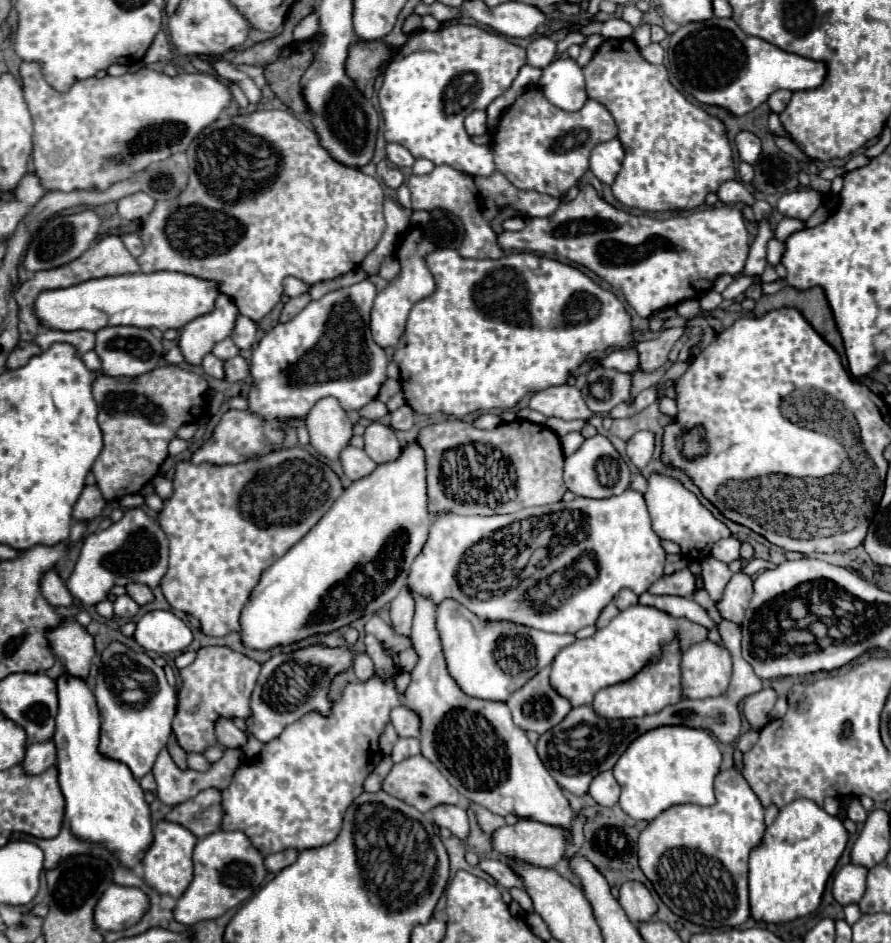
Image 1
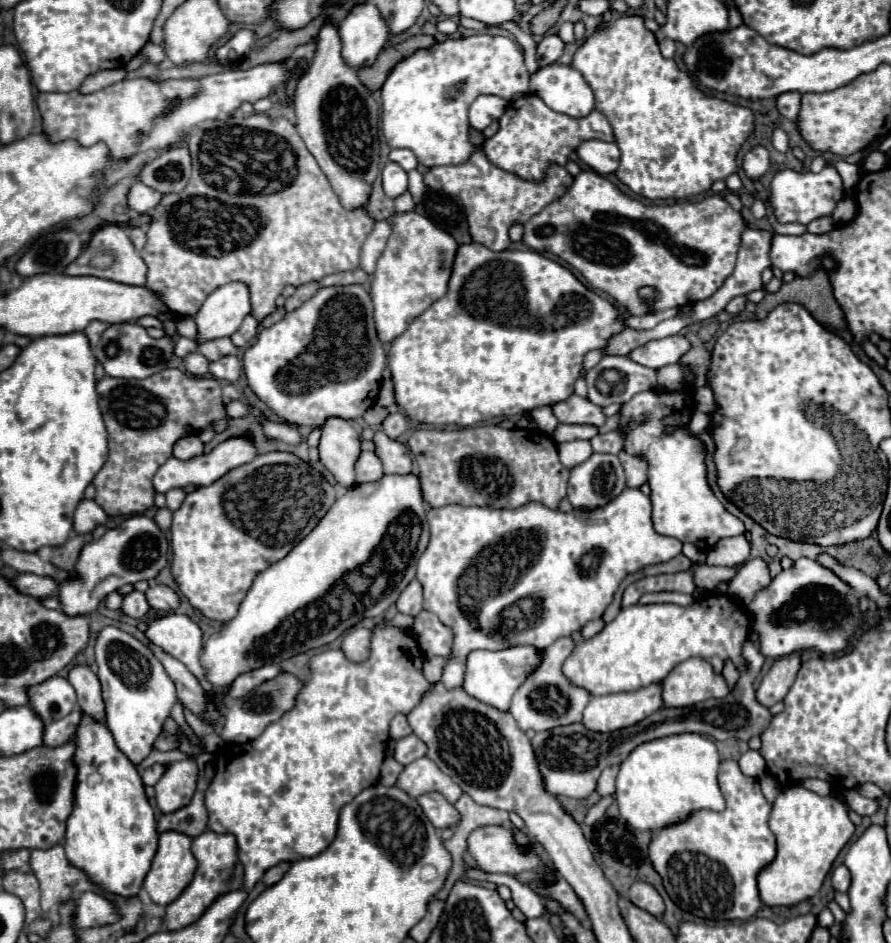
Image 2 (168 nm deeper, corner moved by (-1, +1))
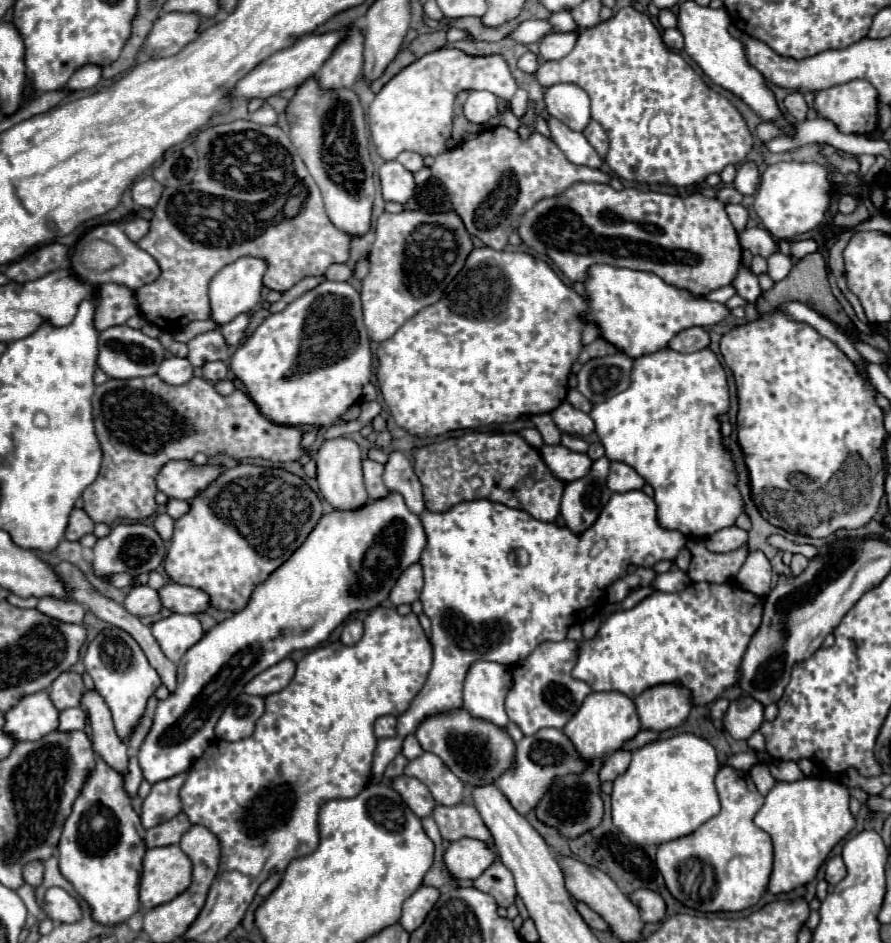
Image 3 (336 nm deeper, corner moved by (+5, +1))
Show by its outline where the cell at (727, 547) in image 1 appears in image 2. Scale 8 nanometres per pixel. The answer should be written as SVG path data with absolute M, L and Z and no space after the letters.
M745 535L725 537L721 539L707 555L707 565L727 565L737 567L749 559L751 545L745 539Z

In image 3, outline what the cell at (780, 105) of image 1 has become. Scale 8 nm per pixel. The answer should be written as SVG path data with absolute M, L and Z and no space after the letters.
M791 93L791 95L787 95L787 97L783 99L783 105L785 105L785 111L787 111L791 117L795 117L797 121L805 121L805 117L807 117L807 103L805 103L805 99L803 99L801 93Z

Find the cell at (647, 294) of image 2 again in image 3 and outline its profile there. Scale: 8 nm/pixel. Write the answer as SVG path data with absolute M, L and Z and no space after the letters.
M597 265L589 269L585 289L589 295L589 311L585 317L599 325L603 339L633 359L663 349L681 329L715 325L729 315L729 309L723 303L697 301L689 291L669 287L657 275L643 271Z

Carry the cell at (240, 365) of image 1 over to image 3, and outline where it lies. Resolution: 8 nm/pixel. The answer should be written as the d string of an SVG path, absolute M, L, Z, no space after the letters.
M213 361L213 363L205 363L203 367L201 367L201 371L203 371L203 377L207 379L207 381L221 381L221 379L227 379L227 371L229 371L229 367L223 363L223 361Z

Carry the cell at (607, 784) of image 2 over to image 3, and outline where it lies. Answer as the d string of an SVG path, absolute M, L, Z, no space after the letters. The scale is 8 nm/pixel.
M615 751L613 755L609 755L599 769L599 781L613 781L617 775L625 773L625 769L629 767L629 759L631 755L627 751Z

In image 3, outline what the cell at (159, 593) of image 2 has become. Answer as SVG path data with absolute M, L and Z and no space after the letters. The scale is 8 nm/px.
M167 583L159 591L161 605L173 613L201 613L209 607L209 597L201 589L185 587L179 583Z

